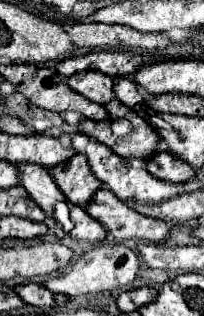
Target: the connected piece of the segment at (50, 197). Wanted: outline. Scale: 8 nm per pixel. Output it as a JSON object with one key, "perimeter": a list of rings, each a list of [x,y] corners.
{"perimeter":[[[19,164],[21,184],[29,192],[29,196],[43,208],[43,212],[53,218],[55,214],[55,202],[65,200],[63,192],[55,184],[55,180],[49,176],[49,172],[37,164]]]}

